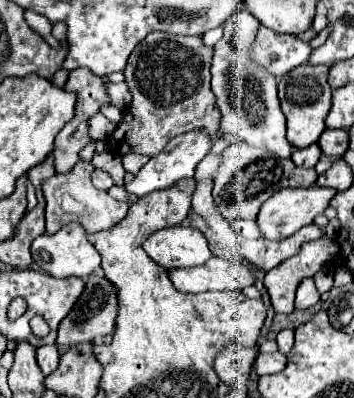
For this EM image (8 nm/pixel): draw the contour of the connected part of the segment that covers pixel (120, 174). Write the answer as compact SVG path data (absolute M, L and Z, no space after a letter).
M104 151L104 153L100 153L100 155L94 155L92 165L98 167L98 169L104 169L106 173L110 173L116 185L120 185L120 187L124 185L124 173L126 173L126 171L124 171L124 167L122 167L122 163L120 163L120 157L118 157L116 153Z

